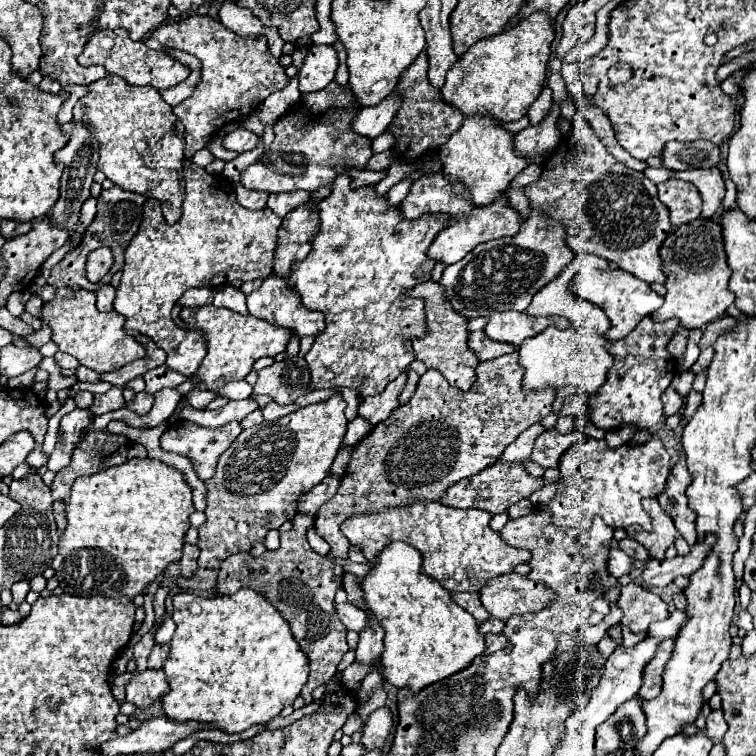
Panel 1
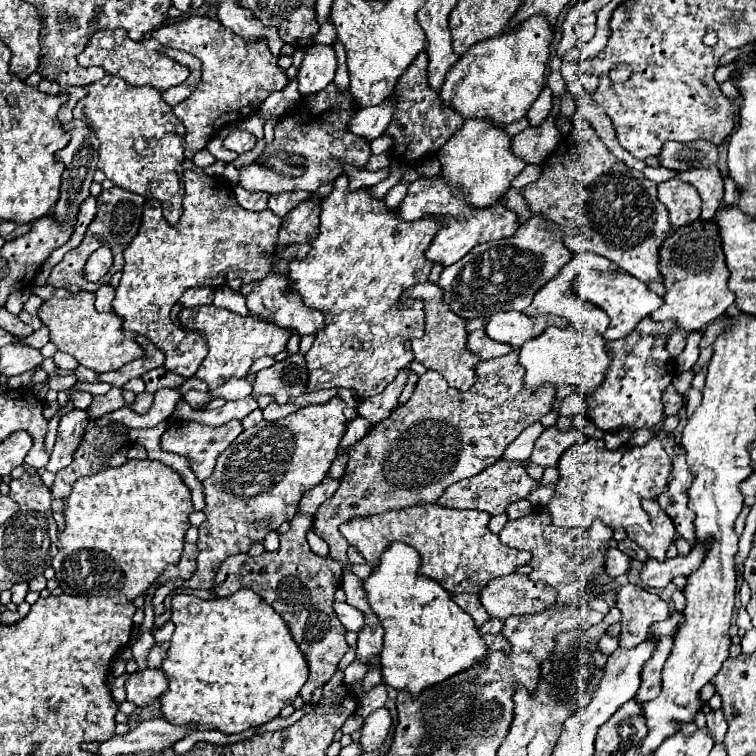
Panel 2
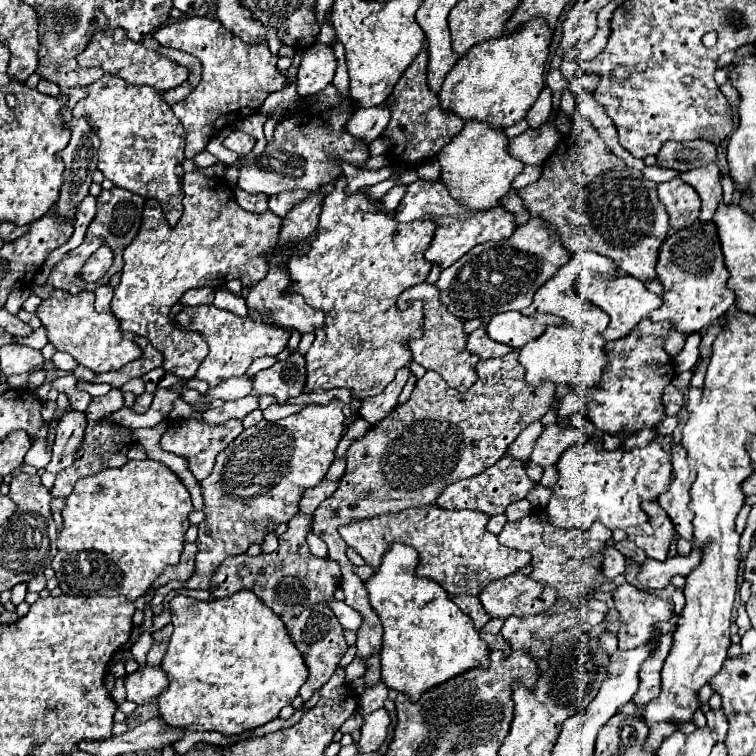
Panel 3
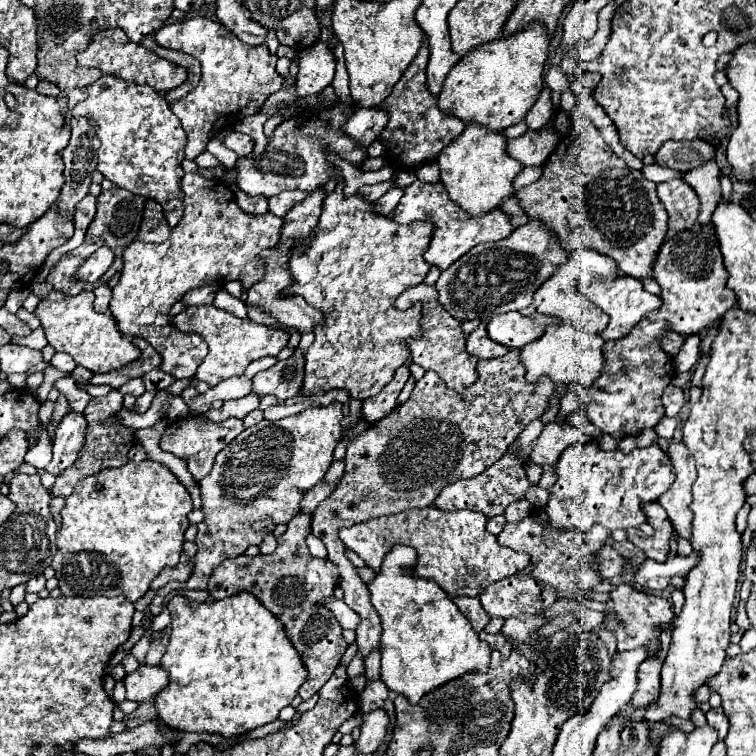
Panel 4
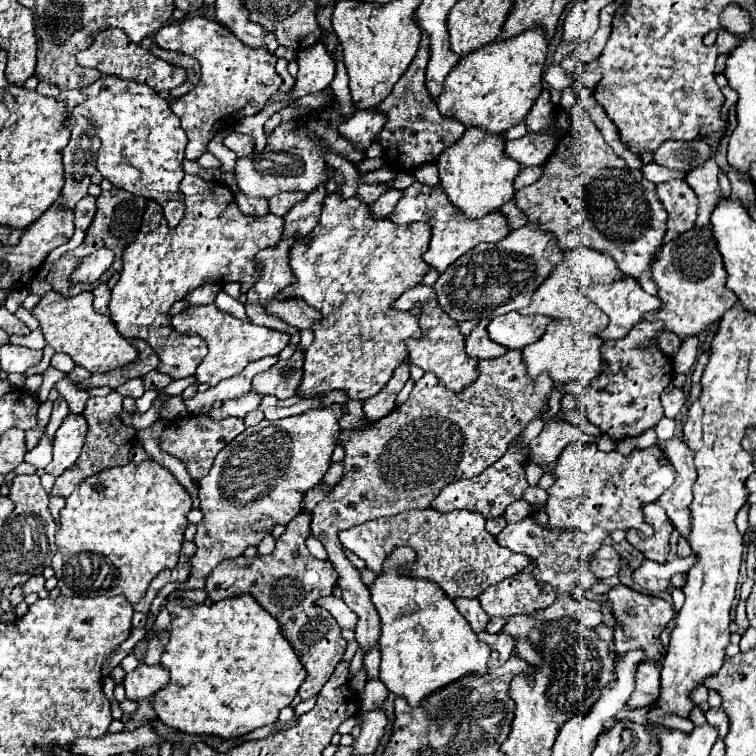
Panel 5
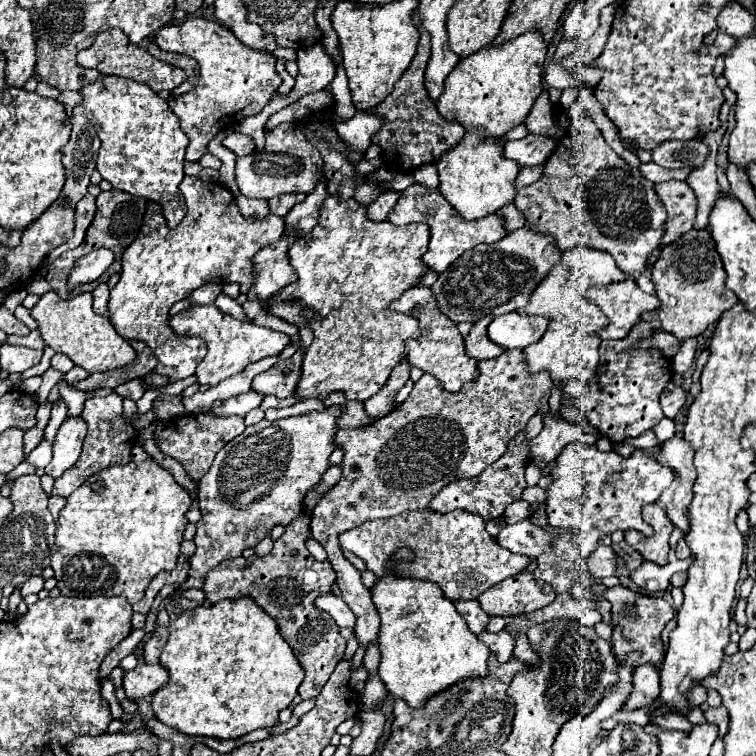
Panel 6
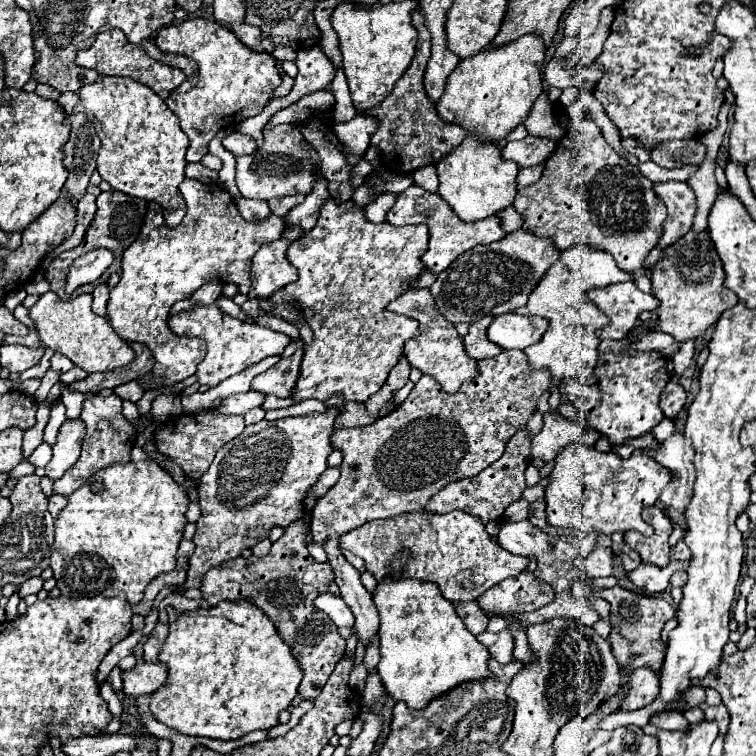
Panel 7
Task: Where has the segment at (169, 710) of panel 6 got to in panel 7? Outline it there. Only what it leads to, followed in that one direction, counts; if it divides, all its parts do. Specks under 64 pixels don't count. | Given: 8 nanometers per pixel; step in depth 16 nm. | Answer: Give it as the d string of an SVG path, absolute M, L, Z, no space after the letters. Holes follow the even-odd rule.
M250 600L220 602L212 608L178 612L168 606L170 636L160 652L160 662L168 668L168 682L151 695L150 710L156 720L188 736L208 736L218 740L236 740L260 728L278 724L278 714L288 708L304 678L292 650L276 632L276 624L264 616Z

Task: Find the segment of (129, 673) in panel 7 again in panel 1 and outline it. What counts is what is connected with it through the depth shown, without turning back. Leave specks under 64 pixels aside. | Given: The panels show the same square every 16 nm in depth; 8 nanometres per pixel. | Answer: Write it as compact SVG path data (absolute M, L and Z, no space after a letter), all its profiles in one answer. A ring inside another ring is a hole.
M144 670L134 676L126 686L126 702L138 708L150 708L156 700L168 694L164 670Z

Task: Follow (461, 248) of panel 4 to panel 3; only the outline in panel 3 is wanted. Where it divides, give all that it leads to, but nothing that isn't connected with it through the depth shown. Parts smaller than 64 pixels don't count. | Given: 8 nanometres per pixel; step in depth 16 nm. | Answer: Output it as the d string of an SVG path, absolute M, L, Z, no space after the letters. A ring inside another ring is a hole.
M440 178L436 182L434 180L412 182L394 214L396 214L398 222L432 218L438 224L434 240L430 242L430 248L426 250L426 260L430 260L432 264L440 264L442 268L448 268L450 264L460 260L476 244L508 238L518 228L514 222L516 216L500 204L496 208L490 208L488 212L476 212L476 216L468 216L468 210L462 204L456 204L456 200L452 200L452 196L448 196L448 188L444 188L444 180L440 180Z

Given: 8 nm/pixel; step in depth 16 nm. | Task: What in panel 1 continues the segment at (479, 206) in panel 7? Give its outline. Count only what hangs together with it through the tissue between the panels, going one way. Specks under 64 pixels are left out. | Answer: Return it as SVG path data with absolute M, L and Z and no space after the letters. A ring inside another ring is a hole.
M490 114L464 118L462 128L440 148L438 158L442 162L442 172L452 180L462 180L472 192L472 202L478 206L490 204L510 186L512 178L530 164L516 152L514 134L510 134L498 120L492 120Z

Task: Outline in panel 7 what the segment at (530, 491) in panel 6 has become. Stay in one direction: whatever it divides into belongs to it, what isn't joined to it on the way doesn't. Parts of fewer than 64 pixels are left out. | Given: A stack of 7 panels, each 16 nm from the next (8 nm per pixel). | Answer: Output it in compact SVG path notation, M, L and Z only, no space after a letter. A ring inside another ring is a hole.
M537 483L532 487L527 487L524 490L522 497L530 503L535 500L544 500L545 491L544 491L544 488L540 486L539 483Z

